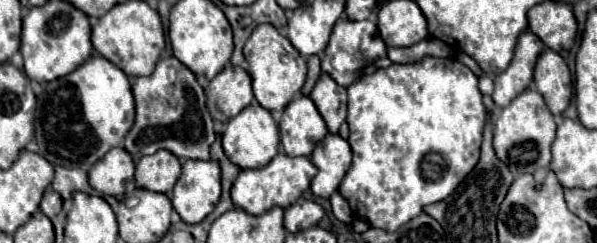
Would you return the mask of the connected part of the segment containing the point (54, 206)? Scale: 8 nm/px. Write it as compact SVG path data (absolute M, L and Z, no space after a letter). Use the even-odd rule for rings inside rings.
M48 188L46 194L44 194L44 198L42 198L40 210L42 210L48 218L54 218L54 216L62 210L62 198L60 198L60 194L54 192L52 188Z

